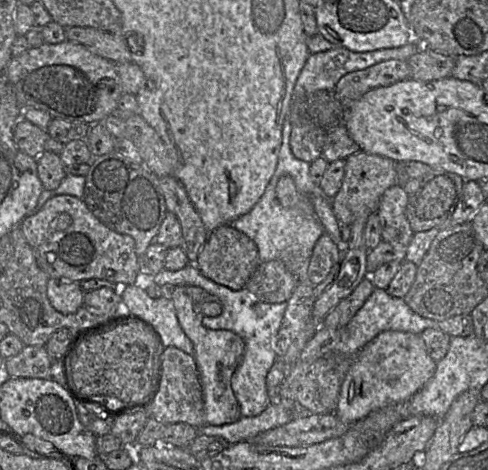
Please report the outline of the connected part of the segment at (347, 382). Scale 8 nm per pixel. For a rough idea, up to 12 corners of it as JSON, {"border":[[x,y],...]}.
{"border":[[384,331],[357,354],[334,414],[356,423],[434,375],[419,334]]}

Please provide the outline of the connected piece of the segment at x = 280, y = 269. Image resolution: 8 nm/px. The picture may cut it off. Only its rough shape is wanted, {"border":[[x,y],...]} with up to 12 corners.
{"border":[[279,260],[262,262],[245,288],[287,302],[297,285]]}

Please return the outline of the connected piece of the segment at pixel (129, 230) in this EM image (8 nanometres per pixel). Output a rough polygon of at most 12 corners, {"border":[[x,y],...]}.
{"border":[[93,157],[83,201],[141,256],[168,212],[159,177]]}

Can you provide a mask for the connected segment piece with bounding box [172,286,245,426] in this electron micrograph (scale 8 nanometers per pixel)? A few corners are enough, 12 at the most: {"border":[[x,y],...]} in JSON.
{"border":[[183,286],[172,299],[194,347],[206,425],[242,415],[231,377],[244,340],[204,327]]}

